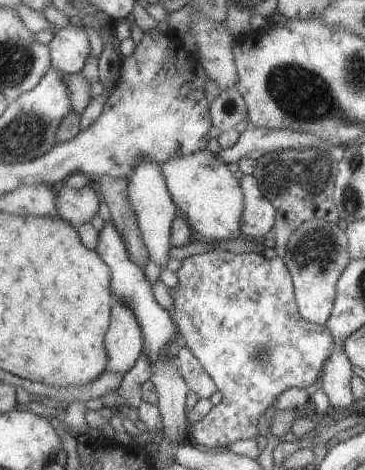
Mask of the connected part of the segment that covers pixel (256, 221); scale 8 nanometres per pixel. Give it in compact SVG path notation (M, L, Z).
M244 175L239 180L244 194L244 209L240 217L240 231L251 239L264 237L275 225L275 209L260 191L254 175Z

